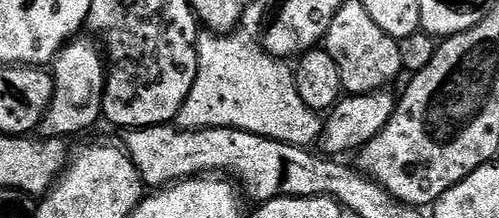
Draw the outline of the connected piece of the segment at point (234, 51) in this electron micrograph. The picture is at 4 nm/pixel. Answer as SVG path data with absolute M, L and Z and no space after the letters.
M237 29L231 33L204 33L197 38L196 56L198 73L194 85L175 117L175 124L181 130L204 130L210 127L233 127L246 133L261 135L274 141L289 143L295 147L308 147L308 118L310 112L306 101L298 97L298 85L291 66L285 60L268 55L261 44Z

